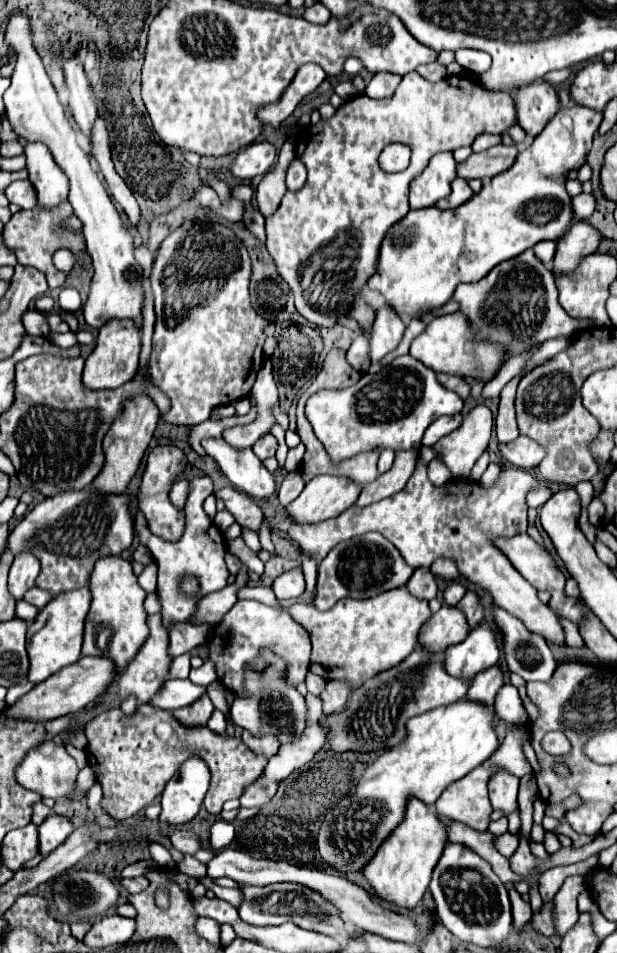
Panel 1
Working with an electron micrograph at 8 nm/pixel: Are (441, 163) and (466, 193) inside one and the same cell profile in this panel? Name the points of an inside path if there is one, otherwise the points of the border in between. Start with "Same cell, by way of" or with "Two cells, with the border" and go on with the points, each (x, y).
Two cells, with the border (436, 205), (440, 200), (442, 200), (442, 198), (447, 198), (452, 193), (451, 185), (457, 177)

